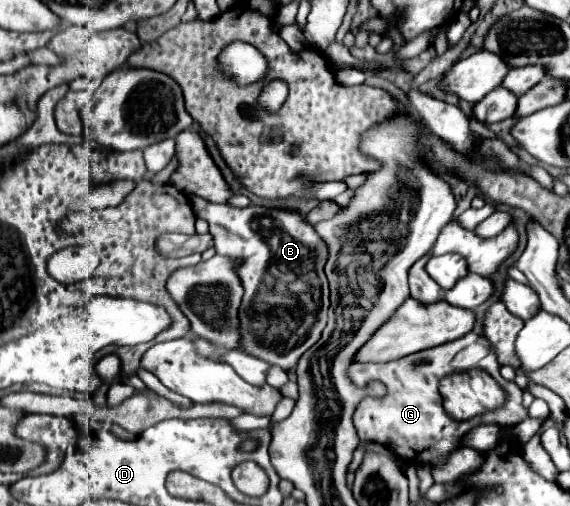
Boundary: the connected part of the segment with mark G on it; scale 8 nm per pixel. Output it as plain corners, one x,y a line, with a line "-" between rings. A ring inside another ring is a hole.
450,341
432,349
424,349
418,353
412,353
408,357
388,361
388,363
354,363
348,367
348,377
356,387
364,387
370,379
378,379
386,385
388,393
382,399
376,397
364,397
354,415
354,425
358,429
358,435
362,441
374,441
390,447
398,457
402,457
402,445
414,451
414,461
420,465
438,465
450,451
458,447
458,439
470,431
472,427
480,423
496,423
504,429
518,425
528,417
528,411
522,407
522,391
512,383
504,381
500,377
500,365
496,361
494,353
488,353
484,359
478,361
474,368
483,369
498,381
498,385
504,389
506,399
504,405
498,409
486,411
478,417
466,419
466,421
456,421
450,417
442,405
442,395
438,393
438,383
444,375
452,373
454,369
450,367
452,357
458,351
458,343

